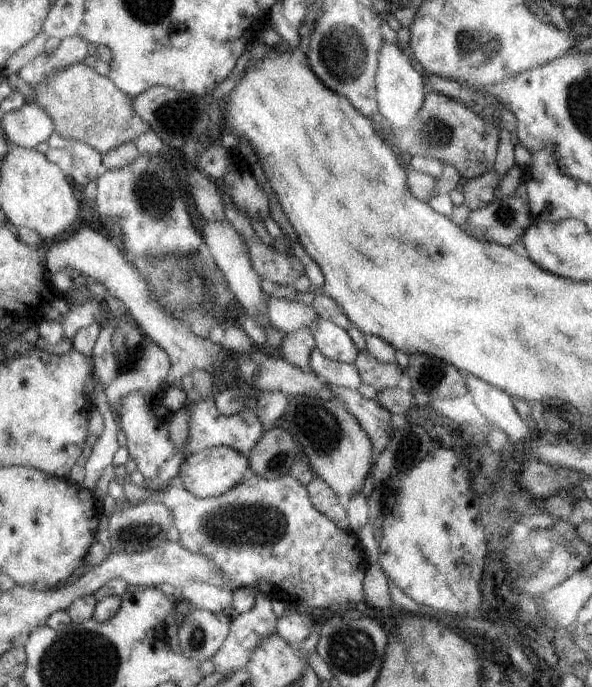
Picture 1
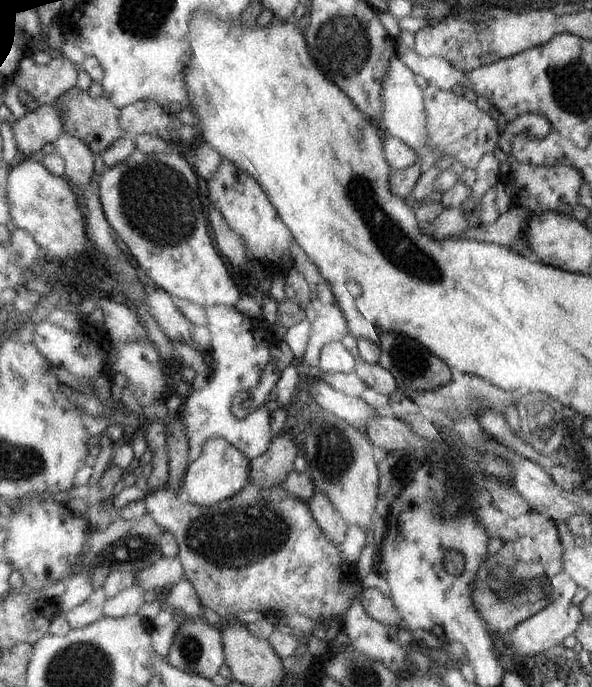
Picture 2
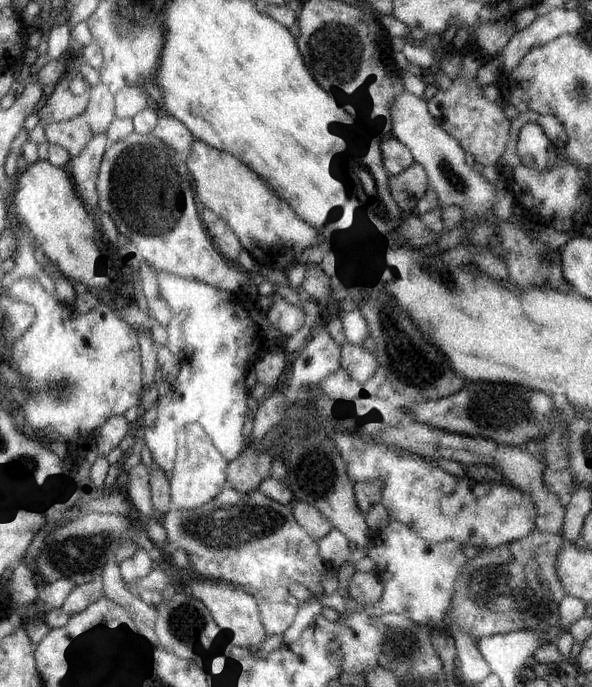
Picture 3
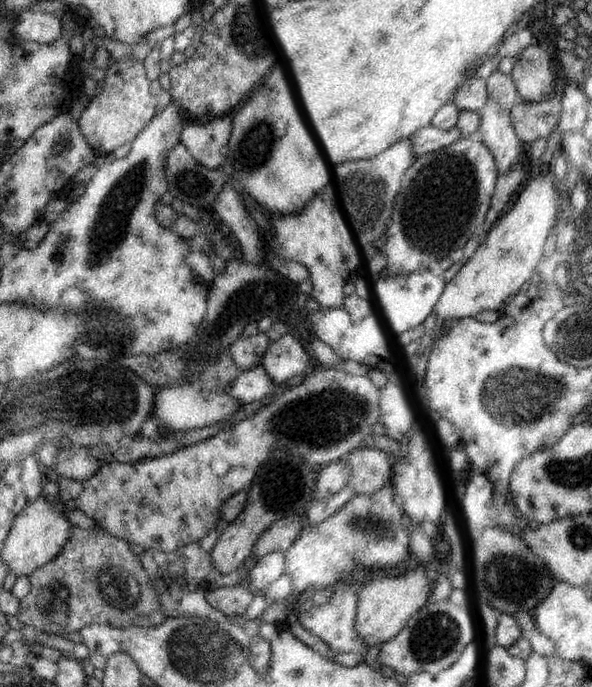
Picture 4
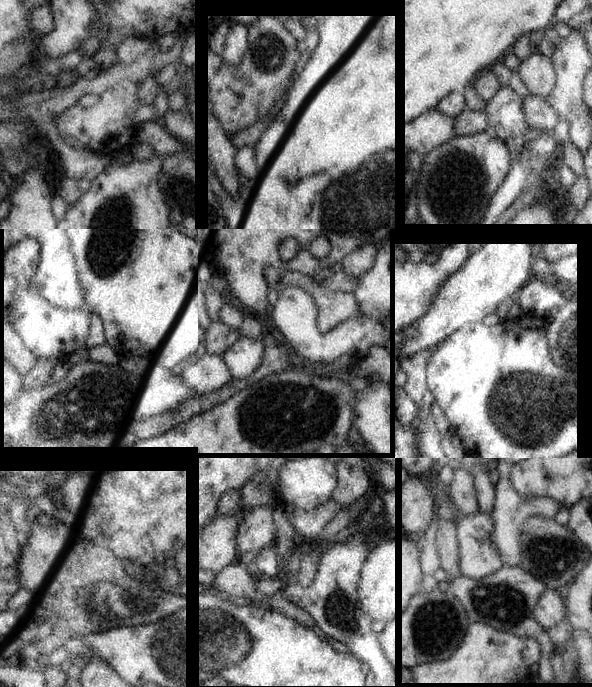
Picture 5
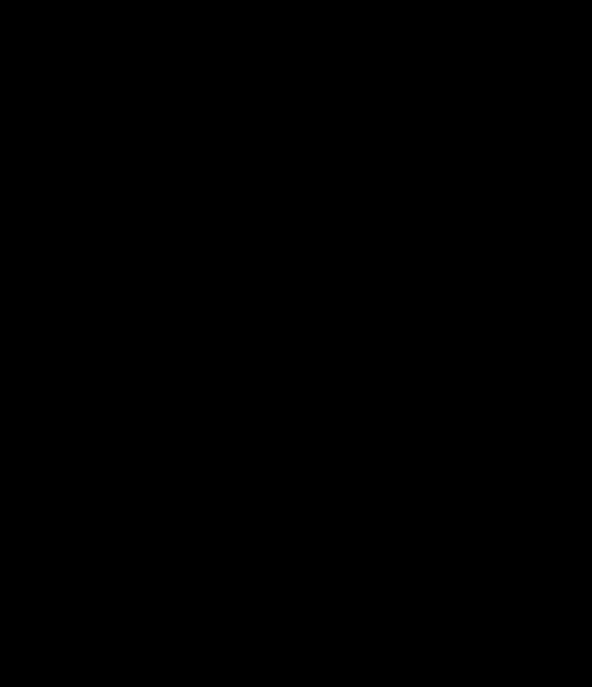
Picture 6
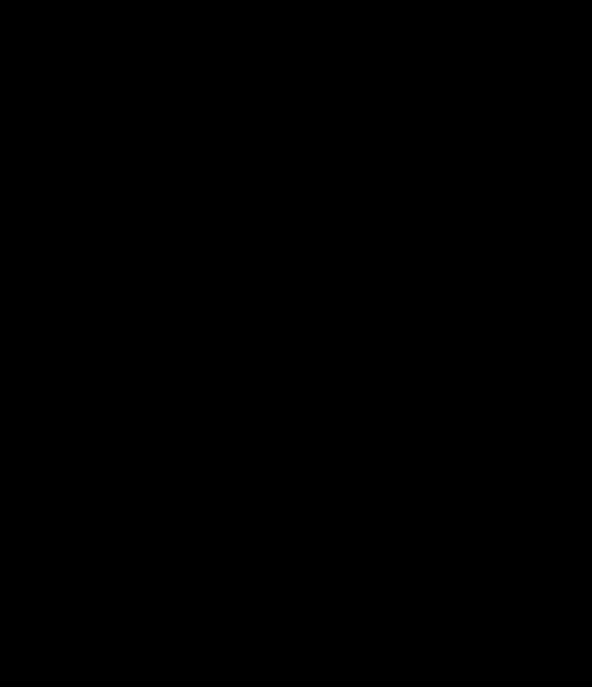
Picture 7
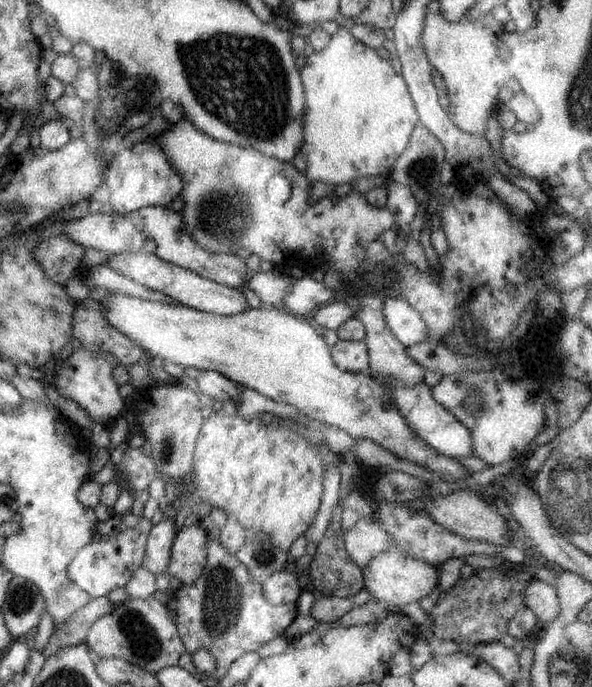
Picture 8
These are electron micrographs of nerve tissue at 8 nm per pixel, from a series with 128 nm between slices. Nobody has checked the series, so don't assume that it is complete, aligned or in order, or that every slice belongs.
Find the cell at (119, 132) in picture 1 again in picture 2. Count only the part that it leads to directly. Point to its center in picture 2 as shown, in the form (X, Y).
(93, 119)

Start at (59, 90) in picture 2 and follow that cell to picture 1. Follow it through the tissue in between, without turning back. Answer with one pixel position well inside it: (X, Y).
(73, 50)

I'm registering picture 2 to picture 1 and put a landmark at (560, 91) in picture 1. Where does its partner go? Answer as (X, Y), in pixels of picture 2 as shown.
(545, 82)

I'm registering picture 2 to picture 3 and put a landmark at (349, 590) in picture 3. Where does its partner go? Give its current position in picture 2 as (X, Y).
(354, 607)

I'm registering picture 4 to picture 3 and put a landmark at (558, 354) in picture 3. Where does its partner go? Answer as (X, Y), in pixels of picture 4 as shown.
(37, 342)

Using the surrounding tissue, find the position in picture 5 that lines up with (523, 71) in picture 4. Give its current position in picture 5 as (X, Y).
(526, 77)

